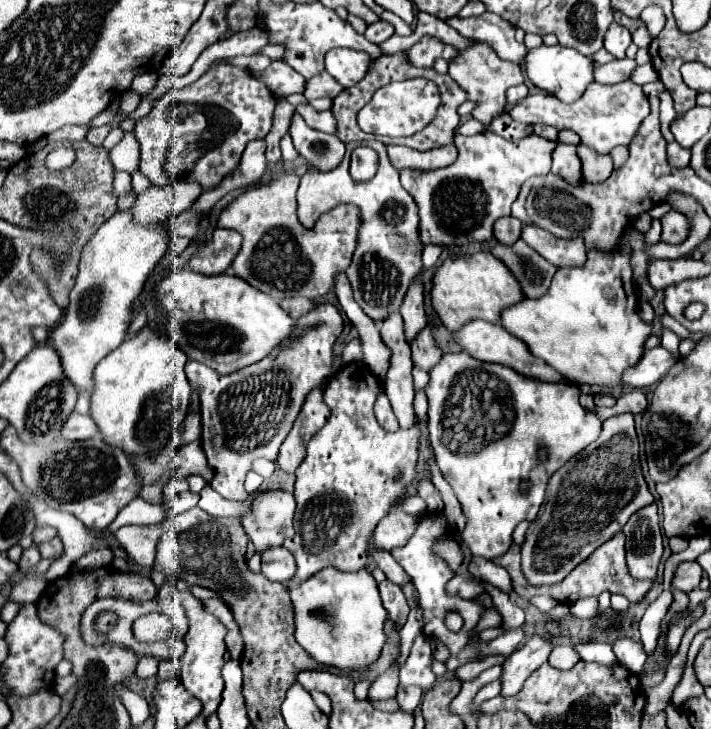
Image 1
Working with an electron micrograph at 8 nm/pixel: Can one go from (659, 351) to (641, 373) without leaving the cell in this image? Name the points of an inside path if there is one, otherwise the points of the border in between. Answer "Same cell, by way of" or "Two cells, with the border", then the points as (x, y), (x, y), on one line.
Same cell, by way of (646, 366)

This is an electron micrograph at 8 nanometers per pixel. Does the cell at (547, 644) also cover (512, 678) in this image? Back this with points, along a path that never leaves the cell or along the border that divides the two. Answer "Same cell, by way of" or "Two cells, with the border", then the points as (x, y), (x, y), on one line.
Same cell, by way of (531, 661), (514, 665)

